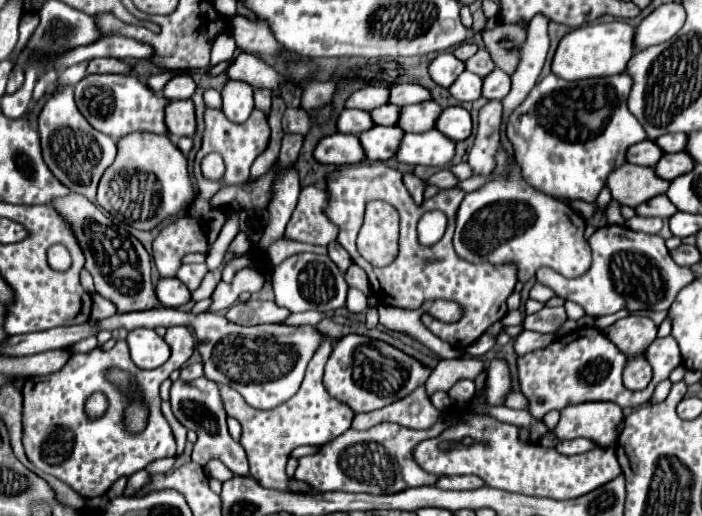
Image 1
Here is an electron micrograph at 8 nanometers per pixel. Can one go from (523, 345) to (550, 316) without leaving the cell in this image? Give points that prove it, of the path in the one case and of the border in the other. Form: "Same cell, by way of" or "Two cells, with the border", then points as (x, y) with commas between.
Two cells, with the border (523, 329), (528, 329), (531, 331), (536, 331), (544, 334), (557, 335)

